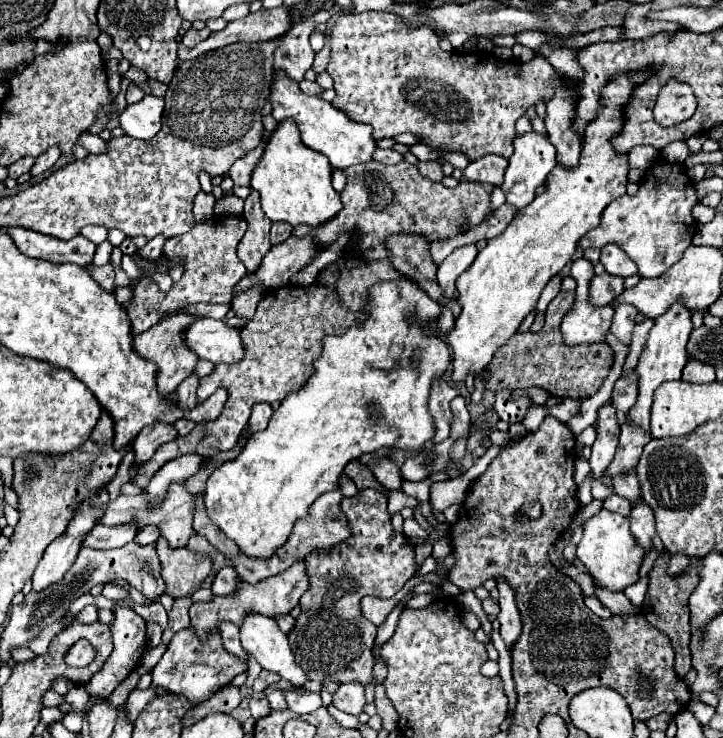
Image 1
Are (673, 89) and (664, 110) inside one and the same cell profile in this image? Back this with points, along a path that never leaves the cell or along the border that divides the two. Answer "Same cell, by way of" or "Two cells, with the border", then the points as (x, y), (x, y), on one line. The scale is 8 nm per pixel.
Same cell, by way of (669, 101)

